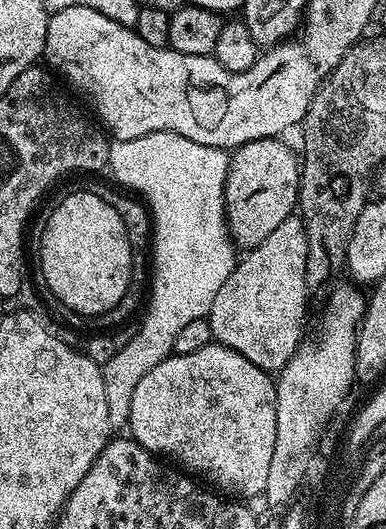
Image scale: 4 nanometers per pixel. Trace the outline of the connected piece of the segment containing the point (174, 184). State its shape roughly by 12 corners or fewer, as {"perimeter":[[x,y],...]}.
{"perimeter":[[158,131],[112,142],[141,197],[151,300],[101,367],[123,425],[141,377],[206,319],[237,248],[224,148]]}

